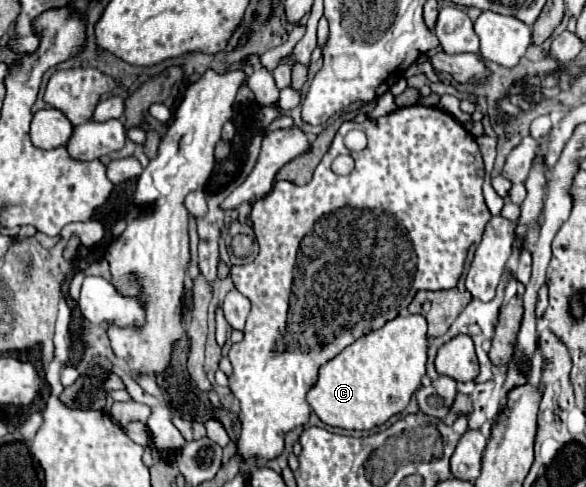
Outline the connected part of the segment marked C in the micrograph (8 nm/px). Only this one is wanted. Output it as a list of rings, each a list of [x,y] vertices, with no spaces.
[[[398,315],[322,365],[318,381],[306,397],[318,419],[340,429],[374,429],[404,411],[426,375],[426,325],[422,315]]]

